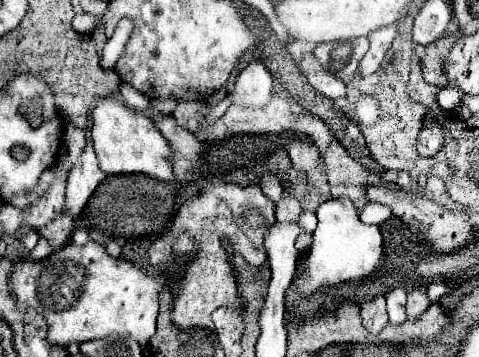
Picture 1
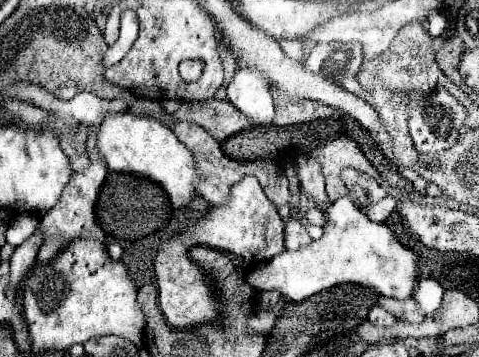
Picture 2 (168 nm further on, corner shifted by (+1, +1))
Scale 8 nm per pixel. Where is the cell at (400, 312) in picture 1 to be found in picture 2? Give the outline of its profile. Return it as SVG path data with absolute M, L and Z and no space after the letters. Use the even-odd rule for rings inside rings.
M349 197L337 199L325 215L327 221L323 225L325 233L321 239L301 251L283 251L257 265L247 275L247 283L257 291L279 291L291 301L303 301L339 283L373 287L377 293L393 299L411 297L417 281L417 251L401 245L385 223L371 221Z

